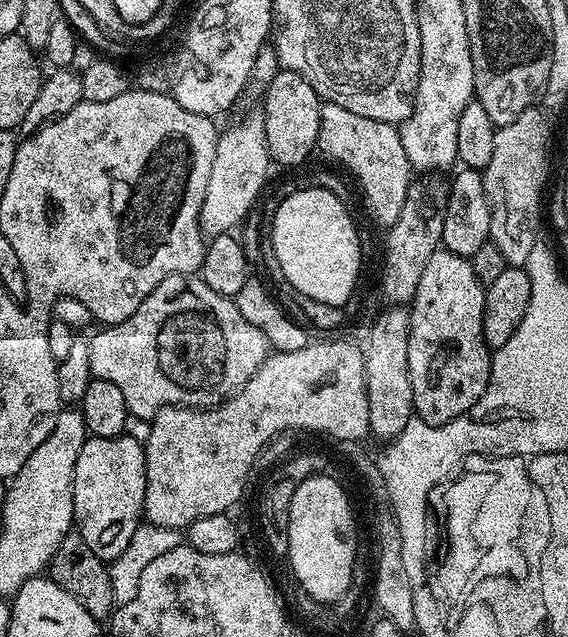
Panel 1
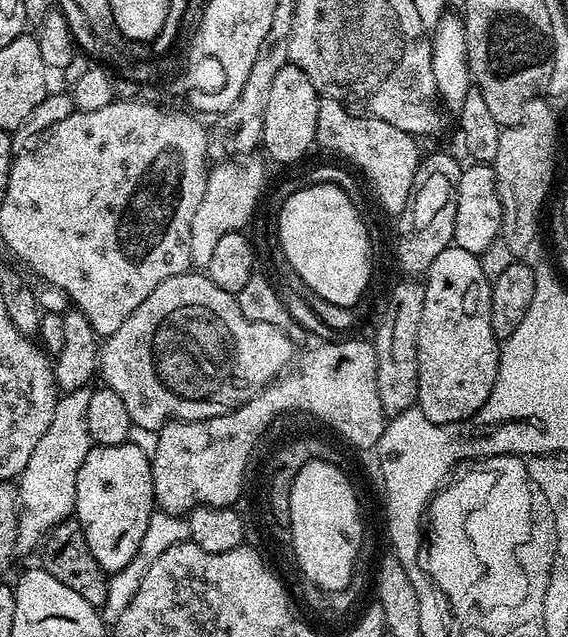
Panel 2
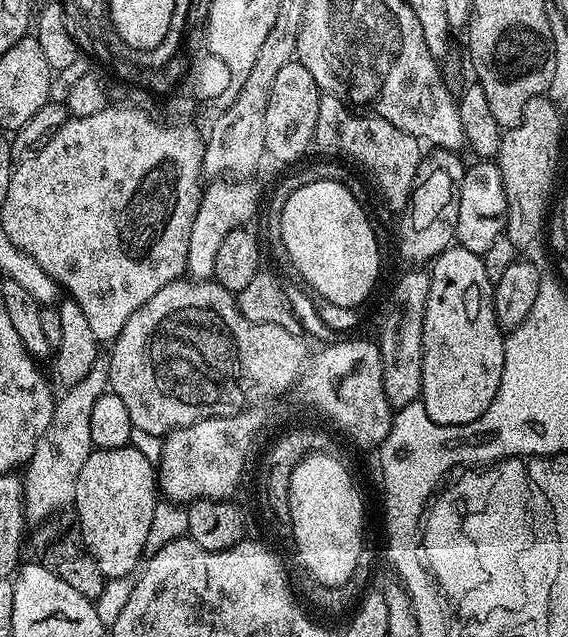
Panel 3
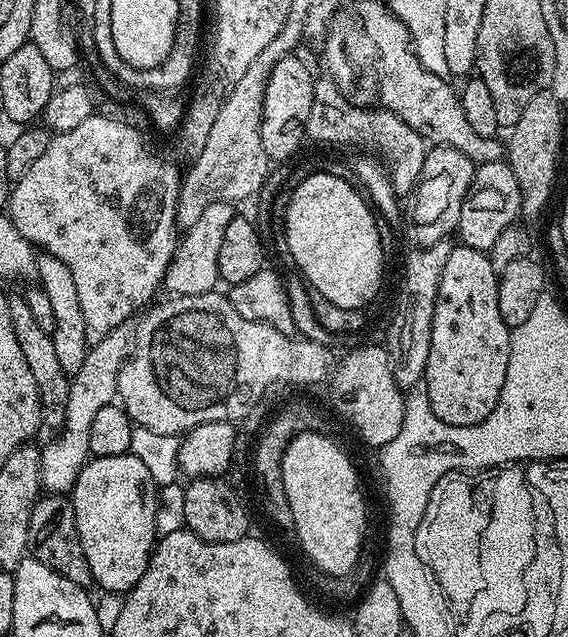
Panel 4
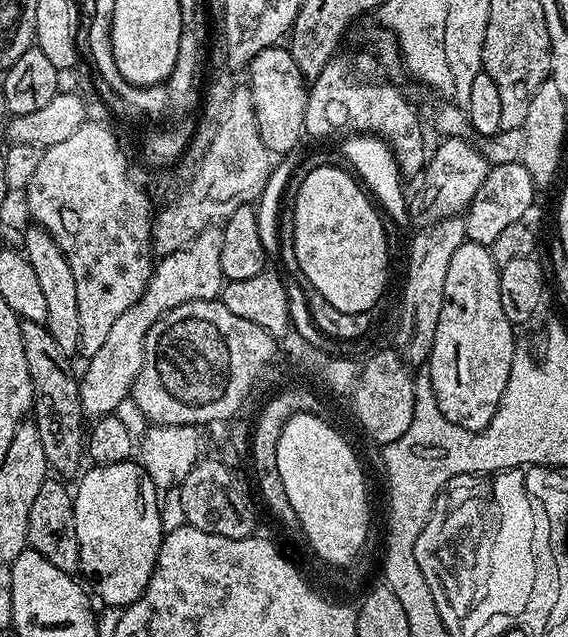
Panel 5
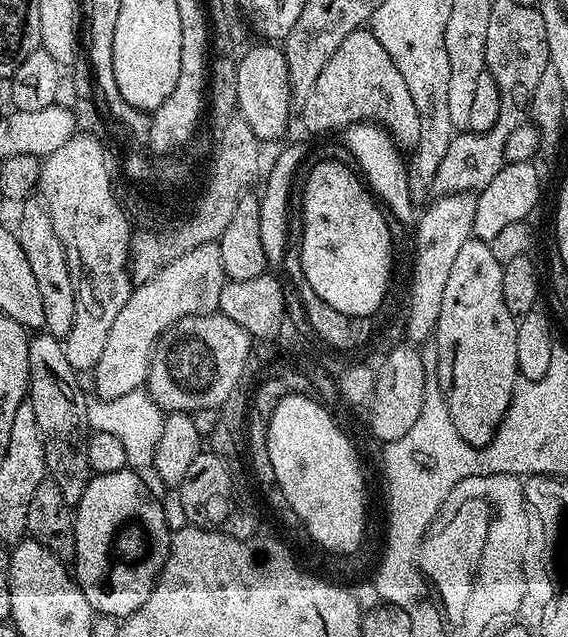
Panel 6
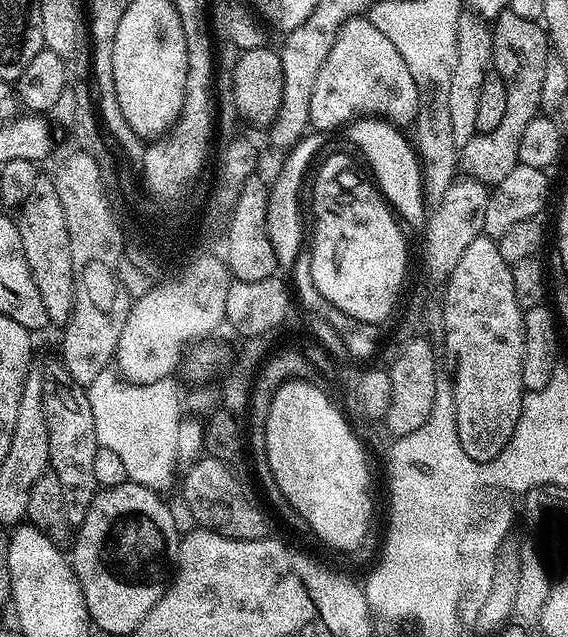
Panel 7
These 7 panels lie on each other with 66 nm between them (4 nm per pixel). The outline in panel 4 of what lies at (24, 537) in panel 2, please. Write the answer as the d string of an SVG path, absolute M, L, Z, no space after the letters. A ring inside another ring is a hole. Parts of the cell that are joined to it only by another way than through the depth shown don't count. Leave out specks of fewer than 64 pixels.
M119 324L102 342L91 345L86 354L86 362L70 378L66 400L64 426L51 437L52 441L40 451L40 482L48 494L71 493L80 469L90 459L90 426L94 423L98 410L117 399L119 371L133 349L133 329L128 324Z

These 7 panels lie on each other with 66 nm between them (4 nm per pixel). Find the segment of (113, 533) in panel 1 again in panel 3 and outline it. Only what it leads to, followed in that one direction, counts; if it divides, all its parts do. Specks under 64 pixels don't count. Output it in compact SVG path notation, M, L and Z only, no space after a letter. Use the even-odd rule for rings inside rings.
M134 447L126 448L97 448L91 454L90 458L86 458L86 463L82 466L82 474L78 474L78 490L76 491L76 499L74 507L78 518L80 519L80 533L84 539L84 545L88 548L88 553L94 558L94 562L98 562L98 570L102 570L102 574L108 580L117 580L123 576L131 577L133 573L141 567L142 561L145 559L146 553L146 537L150 534L150 521L154 515L154 506L158 499L158 468L150 458L140 454Z

